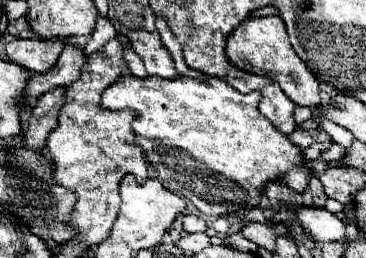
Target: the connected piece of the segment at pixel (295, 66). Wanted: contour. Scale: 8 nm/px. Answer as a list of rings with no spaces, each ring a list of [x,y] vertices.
[[[249,16],[245,22],[241,22],[239,28],[235,28],[227,36],[225,50],[227,50],[227,58],[237,68],[247,72],[263,72],[265,76],[275,80],[285,92],[285,96],[297,106],[307,106],[307,108],[319,106],[319,82],[313,76],[313,72],[305,66],[305,62],[291,48],[285,24],[279,16],[263,16],[263,18]]]

